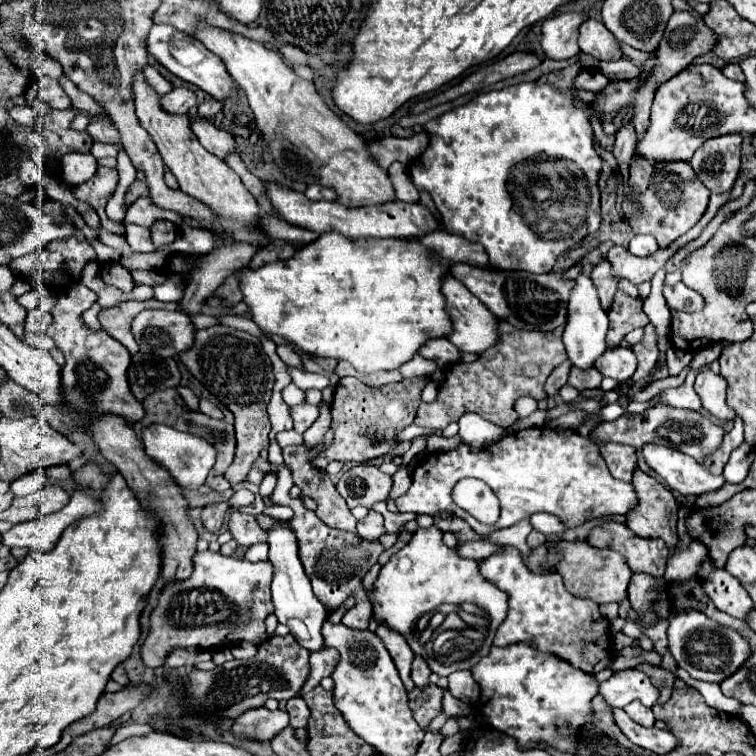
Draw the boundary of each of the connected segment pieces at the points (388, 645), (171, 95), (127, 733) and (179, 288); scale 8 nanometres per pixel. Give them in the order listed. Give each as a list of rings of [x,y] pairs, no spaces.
[[[379,623],[379,627],[377,627],[375,633],[377,633],[377,637],[383,641],[385,649],[389,651],[395,667],[399,669],[399,675],[401,675],[407,691],[411,691],[411,689],[415,687],[413,681],[411,681],[411,675],[409,675],[411,663],[413,663],[413,651],[409,649],[405,637],[401,637],[401,633],[397,633],[397,631],[389,629],[387,625],[381,625],[381,623]]]
[[[171,89],[167,95],[159,99],[161,109],[165,109],[171,115],[187,115],[187,111],[197,105],[197,97],[189,89]]]
[[[131,723],[131,725],[123,725],[123,727],[117,729],[117,733],[115,733],[115,737],[113,737],[113,741],[111,741],[109,745],[119,743],[119,741],[123,741],[123,739],[127,739],[127,737],[133,737],[133,735],[147,735],[147,733],[151,733],[151,731],[153,731],[153,729],[149,727],[149,724]]]
[[[171,275],[167,281],[159,283],[153,287],[155,291],[155,299],[157,301],[173,301],[173,303],[179,303],[183,299],[183,291],[185,291],[185,283],[179,275]]]

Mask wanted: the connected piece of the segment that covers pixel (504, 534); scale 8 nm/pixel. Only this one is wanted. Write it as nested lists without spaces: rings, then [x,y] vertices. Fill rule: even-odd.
[[[519,521],[517,525],[511,525],[511,527],[507,527],[507,529],[501,529],[501,531],[495,531],[495,533],[491,533],[489,537],[485,537],[485,539],[489,539],[489,541],[495,541],[495,543],[499,543],[499,545],[513,545],[513,547],[517,547],[521,553],[523,553],[523,560],[526,560],[529,557],[529,547],[527,547],[527,543],[525,543],[525,539],[527,539],[527,535],[531,533],[531,523],[529,521]]]

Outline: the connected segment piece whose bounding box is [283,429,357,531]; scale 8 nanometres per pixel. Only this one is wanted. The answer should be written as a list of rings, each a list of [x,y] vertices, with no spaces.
[[[333,429],[327,431],[323,445],[319,445],[319,447],[315,447],[315,449],[309,449],[309,447],[305,447],[305,445],[285,447],[285,449],[283,449],[285,465],[289,467],[289,471],[291,471],[291,475],[293,475],[293,483],[301,489],[301,493],[317,501],[317,511],[315,511],[315,513],[317,513],[317,517],[319,517],[323,523],[327,523],[329,527],[335,527],[335,529],[355,531],[355,523],[357,523],[357,521],[355,521],[355,517],[351,515],[351,511],[349,511],[345,499],[337,493],[337,487],[331,483],[329,475],[323,473],[321,469],[317,469],[317,467],[313,465],[313,459],[315,459],[323,449],[327,449],[327,447],[331,445],[331,441],[333,441]]]

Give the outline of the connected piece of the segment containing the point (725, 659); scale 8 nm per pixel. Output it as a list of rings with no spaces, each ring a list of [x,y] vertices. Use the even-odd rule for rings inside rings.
[[[687,609],[687,611],[671,611],[667,627],[669,651],[675,657],[677,665],[685,669],[693,679],[721,683],[725,677],[737,673],[737,669],[749,659],[749,641],[743,639],[735,629],[723,627],[717,621],[709,619],[705,613]]]

